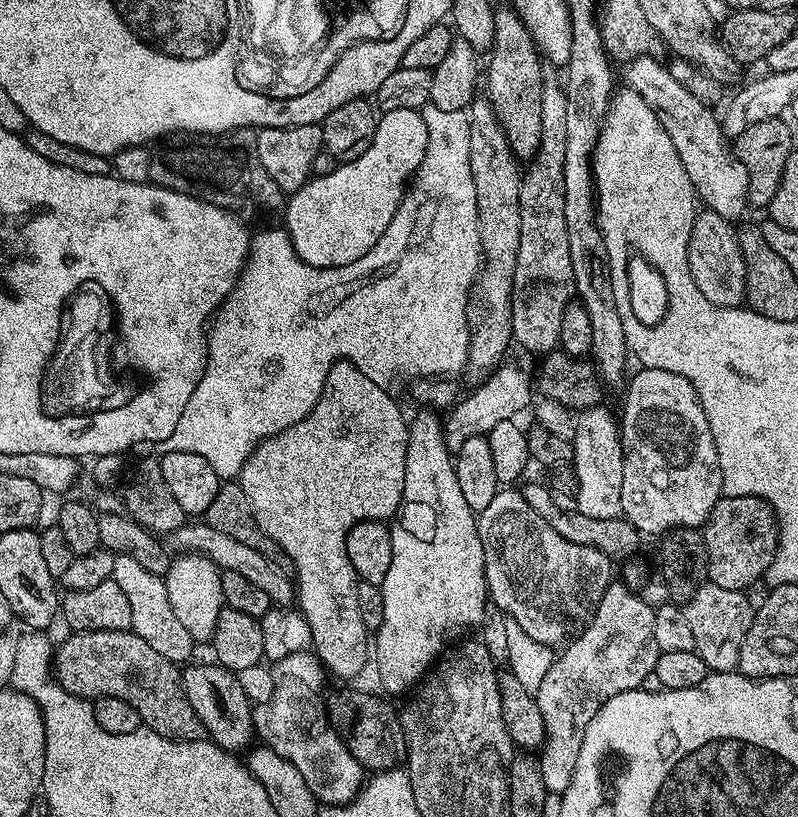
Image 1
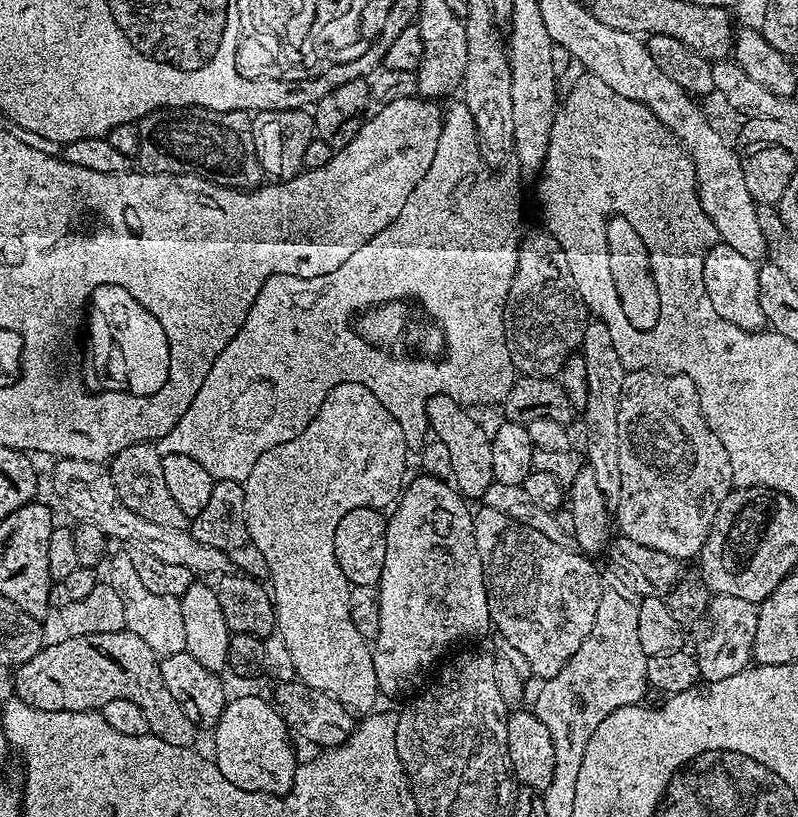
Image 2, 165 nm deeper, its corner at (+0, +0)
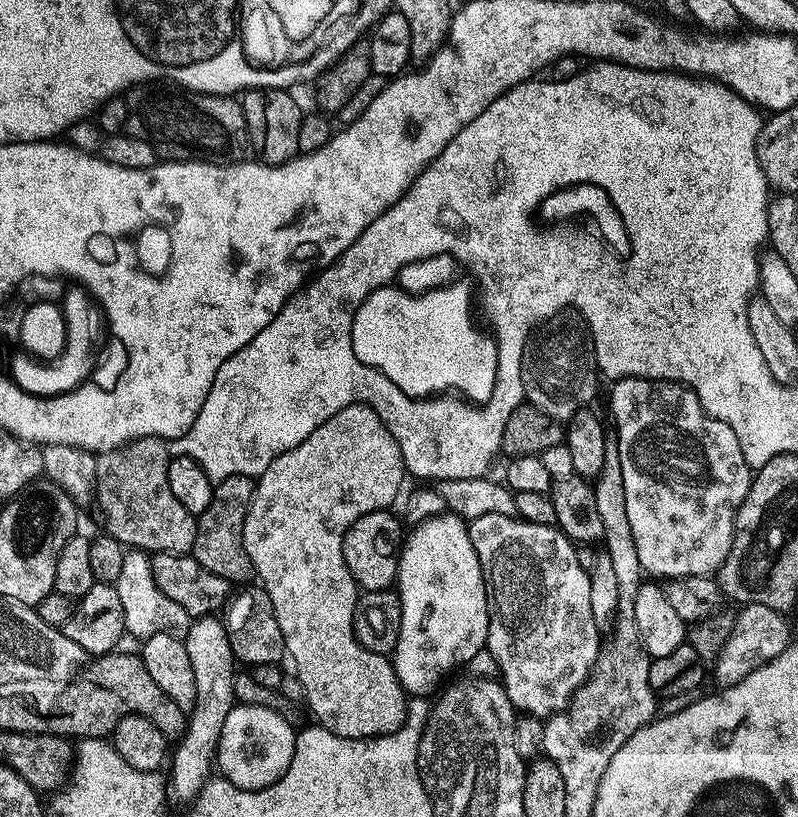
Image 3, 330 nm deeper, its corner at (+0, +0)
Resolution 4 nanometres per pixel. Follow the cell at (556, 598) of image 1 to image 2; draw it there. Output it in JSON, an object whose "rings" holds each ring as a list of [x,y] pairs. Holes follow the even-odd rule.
{"rings":[[[477,507],[472,525],[484,567],[492,624],[504,635],[509,649],[518,650],[526,656],[531,675],[546,681],[558,674],[558,670],[562,670],[574,654],[578,654],[578,646],[582,646],[590,630],[594,630],[594,618],[598,618],[598,598],[602,598],[602,572],[584,557],[587,555],[583,551],[558,546],[558,542],[550,542],[546,534],[538,534],[538,530],[530,530],[530,526],[493,508]]]}

